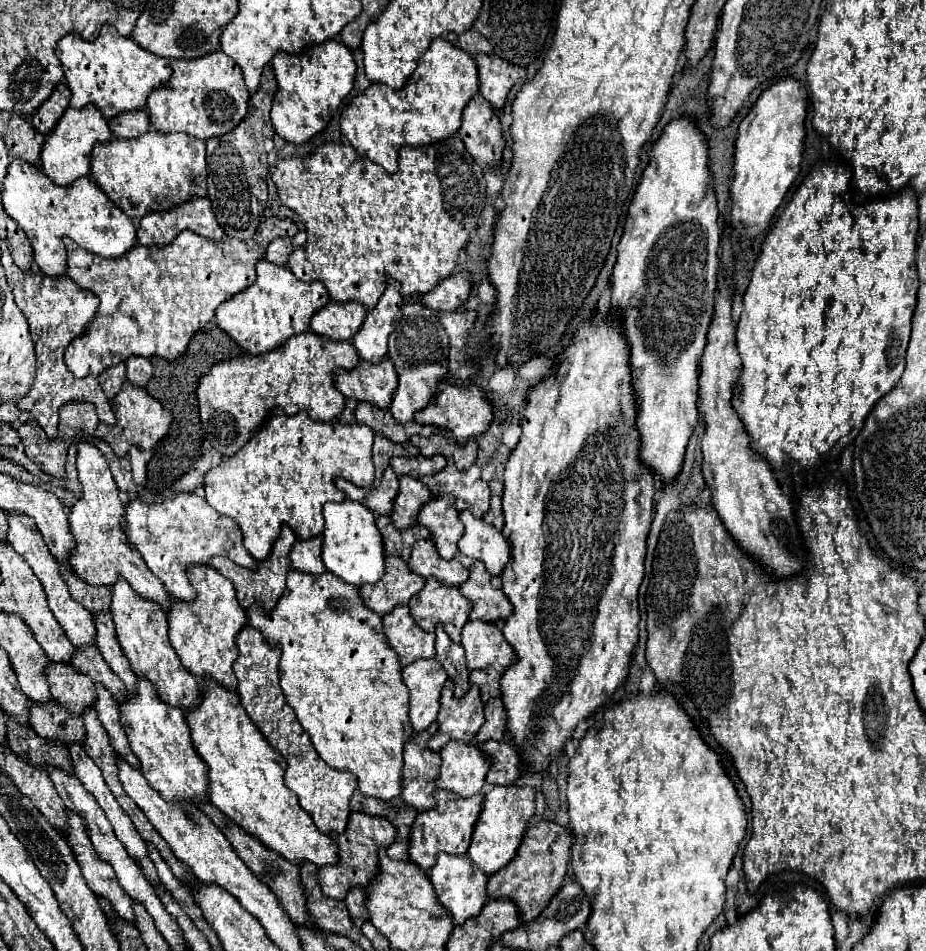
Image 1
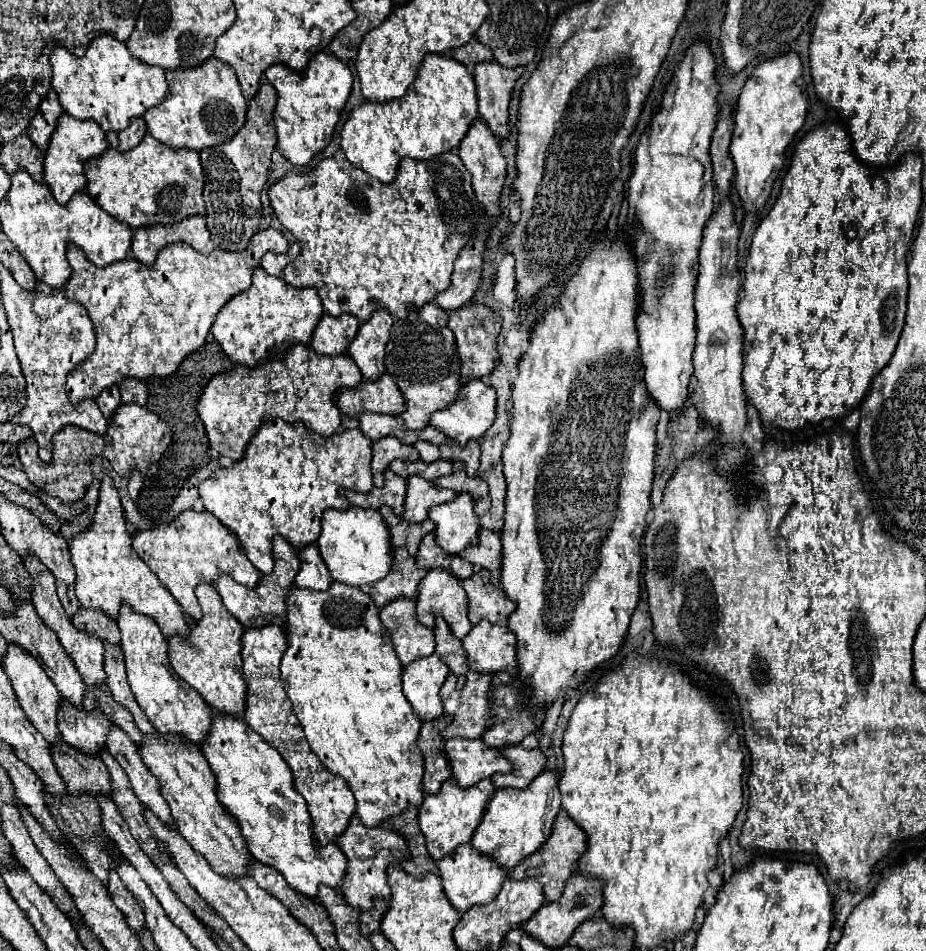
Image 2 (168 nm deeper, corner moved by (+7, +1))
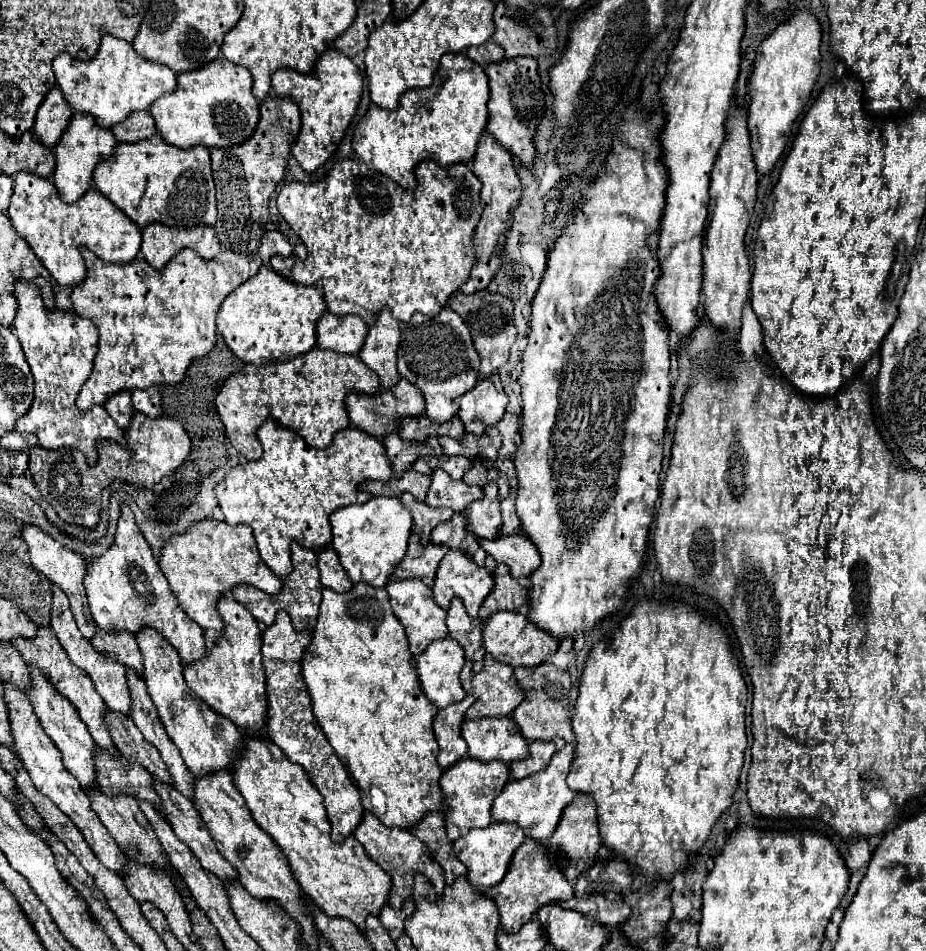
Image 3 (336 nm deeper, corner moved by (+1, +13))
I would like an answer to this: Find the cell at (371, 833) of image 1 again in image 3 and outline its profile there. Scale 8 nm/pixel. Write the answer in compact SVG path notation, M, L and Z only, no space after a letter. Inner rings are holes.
M365 811L365 817L361 821L361 825L355 829L353 837L357 841L361 841L361 845L365 847L367 855L381 867L385 869L391 879L393 879L393 889L391 889L391 897L389 897L389 905L393 909L401 909L403 901L413 897L413 881L415 881L415 875L421 873L427 877L429 883L433 883L435 891L441 895L443 893L443 887L445 887L445 877L443 877L443 869L441 865L433 859L433 871L429 871L429 849L411 833L411 831L405 831L405 829L399 829L399 827L385 827L371 811ZM409 873L409 879L405 879L405 875ZM433 873L433 875L429 875Z

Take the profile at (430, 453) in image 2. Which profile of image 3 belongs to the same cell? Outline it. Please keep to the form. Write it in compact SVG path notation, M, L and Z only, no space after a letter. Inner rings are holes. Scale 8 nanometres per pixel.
M441 437L439 443L441 443L445 455L459 455L459 453L461 453L461 443L455 441L453 437L451 437L451 439L449 439L449 437Z

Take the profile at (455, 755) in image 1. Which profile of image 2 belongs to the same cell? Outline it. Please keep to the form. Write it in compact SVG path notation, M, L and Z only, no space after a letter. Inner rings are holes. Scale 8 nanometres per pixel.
M447 739L445 753L449 757L453 779L465 789L493 773L511 771L511 763L499 753L499 749L485 747L481 739Z

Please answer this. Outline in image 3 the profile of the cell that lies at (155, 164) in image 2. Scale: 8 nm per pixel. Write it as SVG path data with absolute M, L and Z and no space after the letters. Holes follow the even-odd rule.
M159 135L137 143L119 143L115 153L97 165L93 181L97 191L139 227L149 223L163 223L169 227L215 225L215 183L211 177L209 149L203 145L177 149Z

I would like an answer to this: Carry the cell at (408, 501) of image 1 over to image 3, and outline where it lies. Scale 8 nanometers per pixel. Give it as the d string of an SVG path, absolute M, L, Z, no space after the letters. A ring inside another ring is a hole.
M435 469L431 477L433 477L433 483L425 499L429 507L449 507L455 513L461 513L465 511L467 505L483 497L483 489L471 487L463 481L455 481L443 469Z

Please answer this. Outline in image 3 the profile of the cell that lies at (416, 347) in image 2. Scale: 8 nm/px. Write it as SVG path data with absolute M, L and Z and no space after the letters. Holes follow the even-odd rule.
M449 307L433 319L425 319L421 325L409 325L397 357L399 375L423 391L427 401L425 415L435 423L447 423L455 417L459 411L455 399L471 391L479 379L481 359L473 347L471 333L463 319Z

